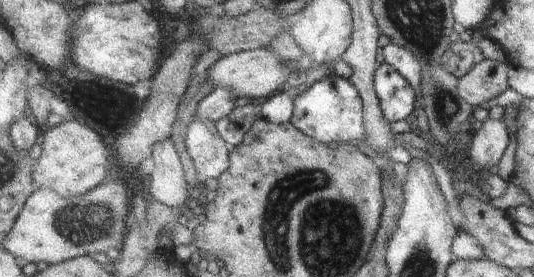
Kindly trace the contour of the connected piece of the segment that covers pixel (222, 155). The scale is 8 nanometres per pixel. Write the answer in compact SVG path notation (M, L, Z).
M204 117L190 120L187 129L186 145L188 155L191 155L191 158L194 160L196 169L200 175L219 179L231 169L232 149L221 135L217 122Z

